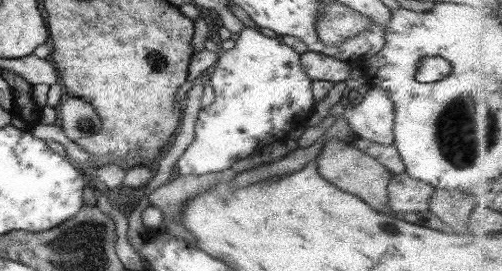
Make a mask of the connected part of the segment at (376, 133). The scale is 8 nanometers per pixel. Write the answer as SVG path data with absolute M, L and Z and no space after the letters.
M370 87L366 95L358 99L353 107L343 110L342 115L349 131L357 138L381 145L393 143L395 109L383 89Z

